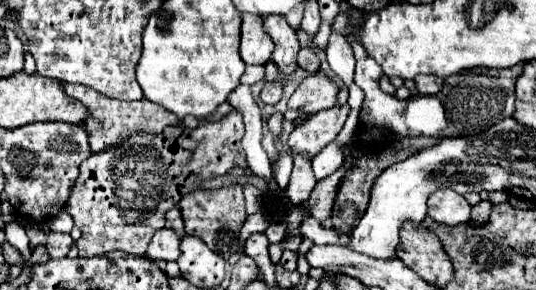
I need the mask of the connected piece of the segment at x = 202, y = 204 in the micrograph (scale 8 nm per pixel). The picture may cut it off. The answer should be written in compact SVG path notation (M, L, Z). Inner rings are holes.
M229 185L221 187L217 191L191 191L179 201L183 221L185 221L185 233L195 235L207 243L211 251L221 255L223 259L231 257L237 251L237 241L239 241L239 229L243 227L247 213L245 213L245 199L243 199L243 189L239 185Z

